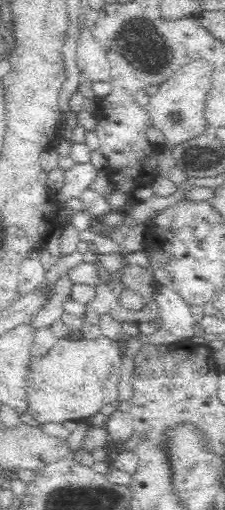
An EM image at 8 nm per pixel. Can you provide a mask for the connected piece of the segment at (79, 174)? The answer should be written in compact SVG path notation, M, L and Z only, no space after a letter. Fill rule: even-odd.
M91 163L75 164L71 169L65 171L64 187L54 192L59 209L69 199L73 197L80 198L83 191L89 189L89 186L93 186L92 184L95 178L97 178L98 171Z

